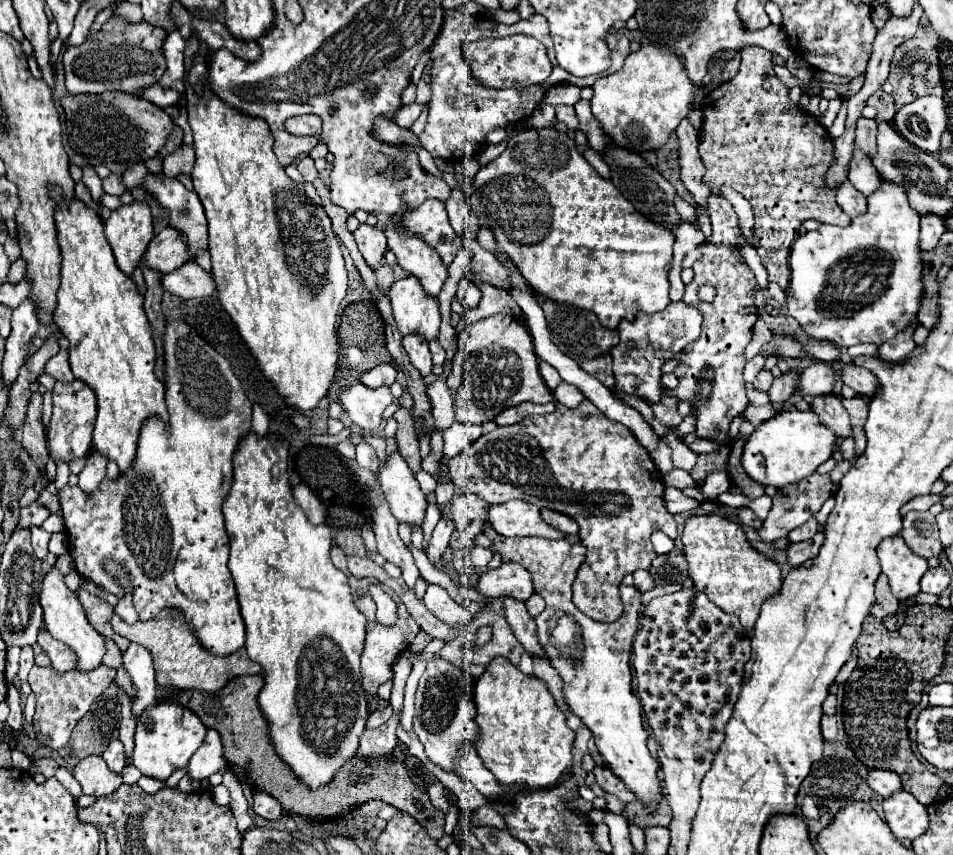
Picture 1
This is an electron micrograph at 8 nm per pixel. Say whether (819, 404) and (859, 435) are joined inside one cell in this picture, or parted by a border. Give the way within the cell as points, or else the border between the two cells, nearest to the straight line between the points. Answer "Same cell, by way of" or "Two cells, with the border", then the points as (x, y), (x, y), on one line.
Two cells, with the border (841, 401), (842, 405), (844, 405), (846, 411), (848, 412), (849, 418), (851, 419), (851, 426), (853, 431), (852, 436)

